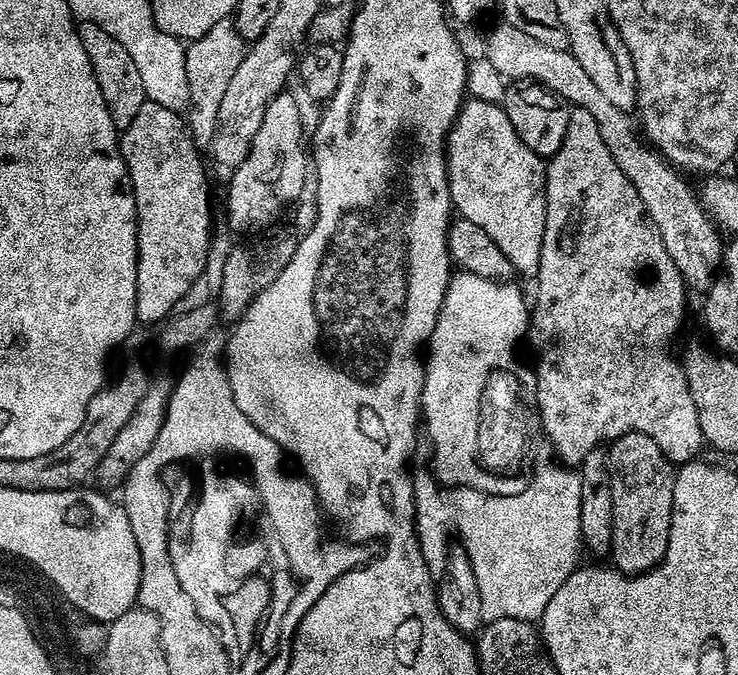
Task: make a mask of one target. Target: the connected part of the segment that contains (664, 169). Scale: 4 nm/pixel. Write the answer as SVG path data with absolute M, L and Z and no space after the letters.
M497 22L488 36L486 58L492 63L494 70L498 70L509 81L536 80L539 84L545 84L556 95L564 97L569 105L586 110L594 117L602 134L602 142L606 142L606 150L610 150L622 172L638 190L644 203L644 211L648 213L648 219L656 225L662 238L662 246L666 246L670 258L674 258L674 266L678 266L678 270L684 275L685 285L701 290L711 288L722 268L721 233L700 205L699 195L694 188L683 180L685 177L651 143L646 142L638 131L637 121L629 113L618 110L618 106L613 106L598 91L598 86L586 75L586 70L582 70L578 58L574 58L574 54L567 48L546 46L530 38L530 34L503 22Z

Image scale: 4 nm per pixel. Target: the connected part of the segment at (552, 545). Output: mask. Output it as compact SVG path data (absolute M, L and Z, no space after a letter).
M560 462L555 463L542 465L533 476L530 476L525 489L520 494L514 494L513 496L495 496L492 493L483 493L482 490L441 486L440 482L429 469L428 471L420 470L417 473L416 471L413 473L412 489L415 496L416 534L420 538L420 549L424 551L424 556L428 559L429 565L443 565L446 560L446 549L449 547L448 531L451 528L456 528L457 534L460 535L461 541L459 540L459 543L462 545L464 551L467 552L470 562L474 566L474 576L478 578L478 590L482 598L482 614L485 621L497 620L498 618L518 618L519 620L527 620L529 622L539 621L540 616L546 610L546 606L550 603L550 598L554 598L558 586L562 586L562 582L566 582L566 578L570 578L570 574L576 571L578 565L581 563L582 482L580 481L580 474L575 467L565 466Z

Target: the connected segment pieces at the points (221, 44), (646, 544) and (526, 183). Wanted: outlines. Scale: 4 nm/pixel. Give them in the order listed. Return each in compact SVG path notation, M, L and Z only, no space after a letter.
M232 18L215 23L206 34L202 34L185 47L186 77L190 86L186 123L193 142L201 150L207 149L209 142L214 138L218 106L222 106L226 85L229 84L230 78L234 78L234 70L238 70L238 62L242 62L245 51L246 41L236 28L235 19Z
M628 432L618 437L611 441L610 448L614 498L610 560L622 572L651 572L663 560L668 549L676 468L658 442L641 432Z
M475 98L465 99L458 118L452 123L448 132L446 155L448 189L453 209L461 217L474 222L479 229L486 230L519 275L534 278L540 269L542 234L546 230L545 161L538 154L534 154L534 150L525 146L500 104L491 104Z

